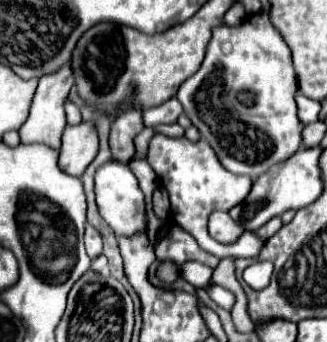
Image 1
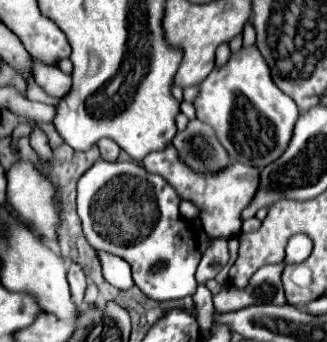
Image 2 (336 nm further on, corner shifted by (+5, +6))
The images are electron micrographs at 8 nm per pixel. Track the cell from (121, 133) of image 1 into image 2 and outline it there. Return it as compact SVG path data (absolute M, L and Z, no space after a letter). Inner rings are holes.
M102 138L102 140L98 142L98 146L100 146L102 160L116 162L116 158L118 158L118 154L120 154L120 146L118 146L114 140L110 140L110 138Z

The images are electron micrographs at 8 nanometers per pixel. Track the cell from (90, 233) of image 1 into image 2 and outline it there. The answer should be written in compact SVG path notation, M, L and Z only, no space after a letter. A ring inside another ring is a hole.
M72 262L68 268L68 284L70 284L70 292L72 292L72 300L74 304L82 304L84 298L84 290L86 290L86 274L82 272L80 264Z

